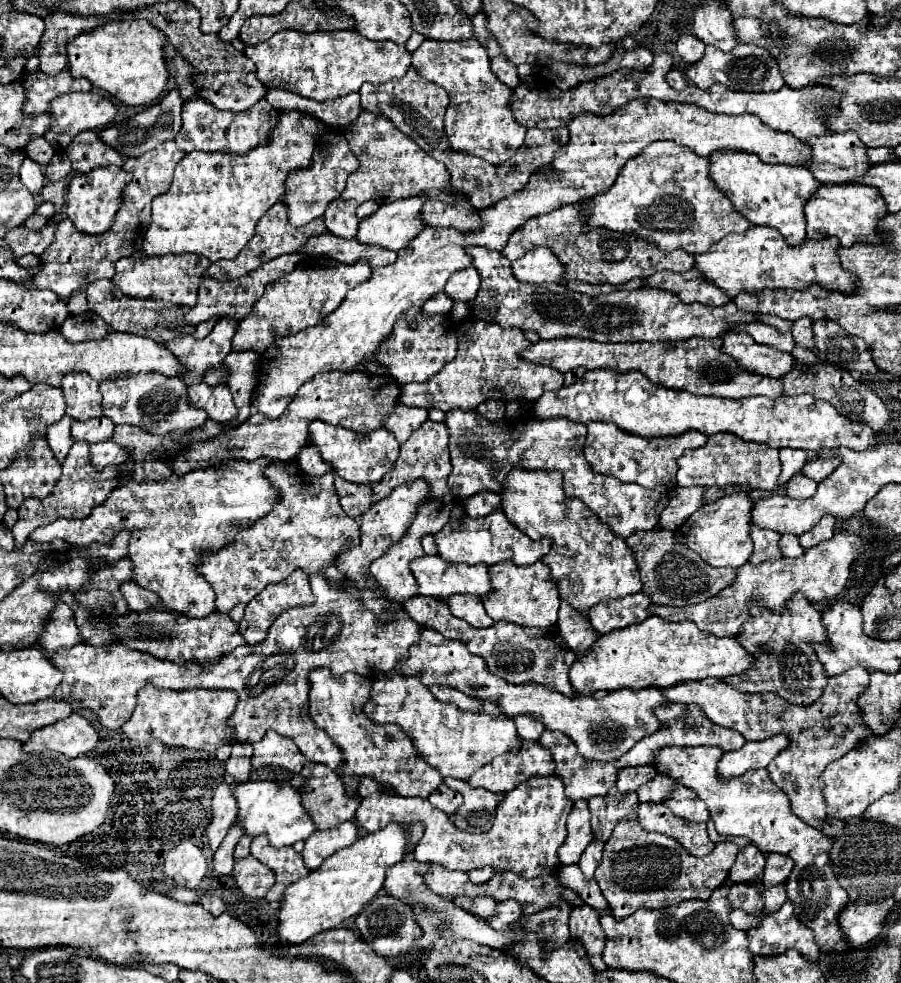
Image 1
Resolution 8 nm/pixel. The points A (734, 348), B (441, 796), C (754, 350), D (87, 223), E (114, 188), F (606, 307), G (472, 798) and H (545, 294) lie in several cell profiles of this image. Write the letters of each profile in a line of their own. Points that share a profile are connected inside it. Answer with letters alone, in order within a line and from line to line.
A C
B
D E
F H
G

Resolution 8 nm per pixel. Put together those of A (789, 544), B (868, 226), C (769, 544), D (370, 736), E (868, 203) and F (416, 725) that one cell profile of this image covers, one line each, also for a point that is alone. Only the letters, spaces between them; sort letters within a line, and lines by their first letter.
A
B E
C
D
F

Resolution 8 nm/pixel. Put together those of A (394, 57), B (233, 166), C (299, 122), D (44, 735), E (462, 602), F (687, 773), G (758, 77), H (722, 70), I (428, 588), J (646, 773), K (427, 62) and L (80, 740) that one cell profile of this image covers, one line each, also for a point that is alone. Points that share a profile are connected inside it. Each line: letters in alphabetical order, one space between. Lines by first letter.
A
B C
D L
E
F
G H
I
J
K

